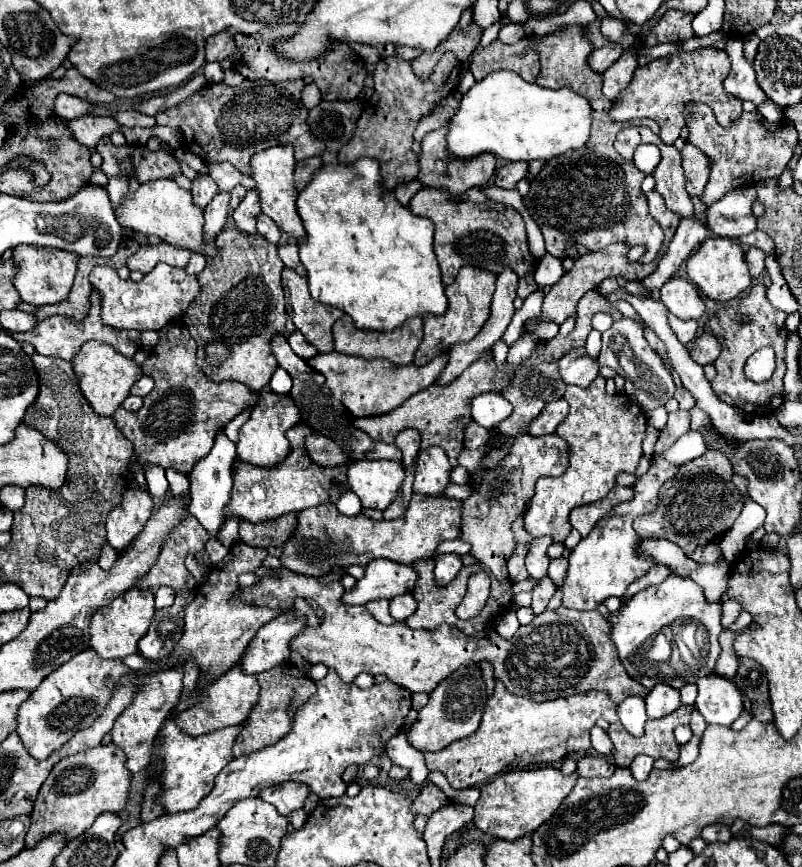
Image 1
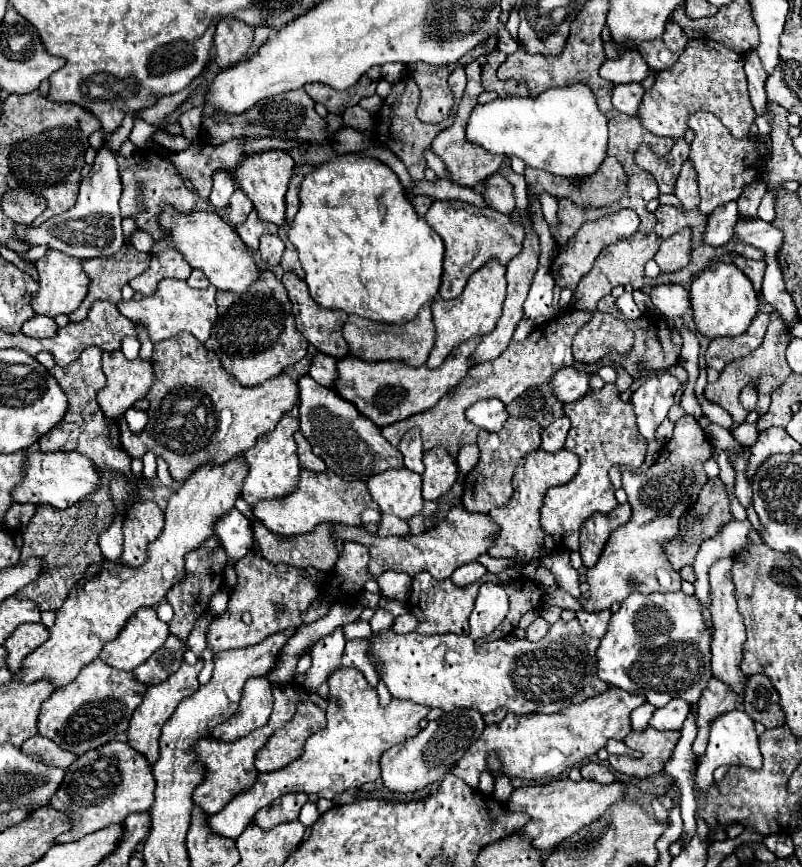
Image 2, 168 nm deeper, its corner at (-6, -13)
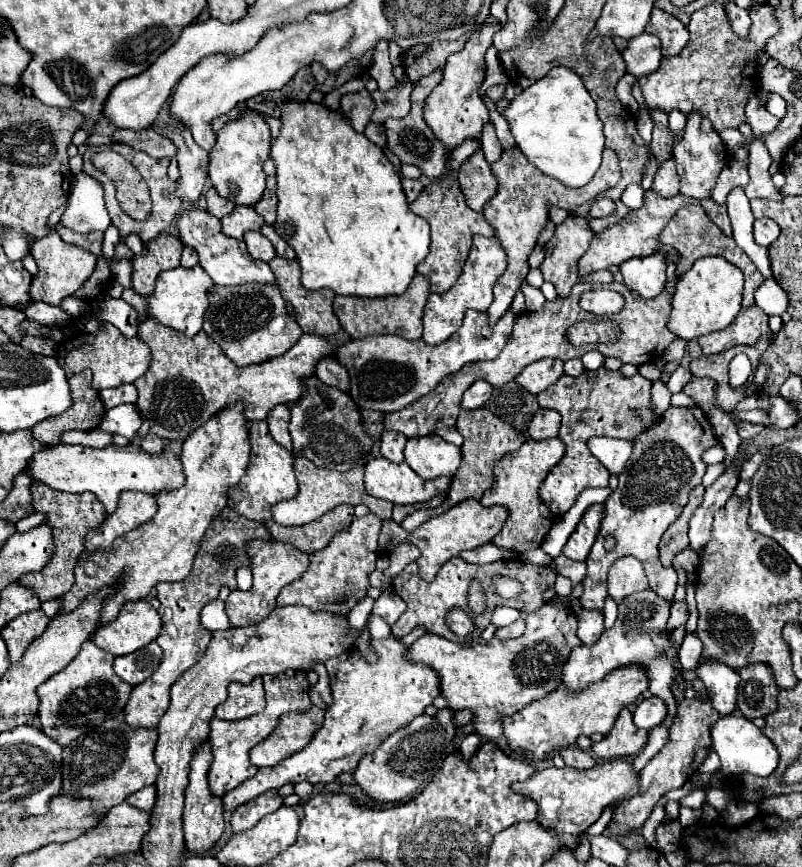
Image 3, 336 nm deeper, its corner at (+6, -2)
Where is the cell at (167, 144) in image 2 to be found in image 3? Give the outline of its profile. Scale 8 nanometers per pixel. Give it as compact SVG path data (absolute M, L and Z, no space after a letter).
M181 124L165 126L161 134L167 136L171 142L175 142L179 150L177 162L179 162L181 178L179 178L177 196L187 204L197 204L207 178L207 168L209 168L207 152L203 152L195 144L191 130L187 130L187 126L181 126Z

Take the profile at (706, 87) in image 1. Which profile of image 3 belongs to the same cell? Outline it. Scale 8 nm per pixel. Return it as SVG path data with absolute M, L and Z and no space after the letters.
M711 4L695 12L689 24L691 38L687 46L677 56L663 58L655 72L639 80L645 106L649 110L665 112L679 108L685 114L697 110L711 120L717 132L725 128L737 128L741 122L745 122L743 106L757 90L757 54L765 42L779 32L779 20L775 18L775 10L769 4L761 6L759 10L751 10L751 20L755 20L755 32L749 34L749 40L741 40L731 30L723 6Z

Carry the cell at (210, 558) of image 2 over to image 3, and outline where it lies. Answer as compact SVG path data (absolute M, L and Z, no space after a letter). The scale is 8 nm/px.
M225 508L211 522L207 532L203 534L191 574L185 580L159 582L155 586L157 598L161 602L159 616L163 620L163 626L173 628L173 630L167 632L167 628L163 628L159 632L159 636L157 636L157 644L163 648L163 652L167 652L167 658L161 660L161 664L153 672L153 676L149 676L145 682L137 684L131 690L131 698L129 698L129 702L127 702L125 710L123 710L125 722L129 726L155 728L159 718L163 716L163 712L169 706L169 688L177 682L177 678L181 674L185 674L193 664L197 664L203 658L207 642L211 640L211 632L207 632L207 630L203 630L199 626L199 612L209 600L217 598L221 586L237 588L235 570L239 566L247 566L249 564L247 554L245 554L245 544L247 544L247 540L253 540L253 538L269 540L267 528L263 524L259 524L259 522L253 522L249 518L243 518L243 516L235 514L235 510Z

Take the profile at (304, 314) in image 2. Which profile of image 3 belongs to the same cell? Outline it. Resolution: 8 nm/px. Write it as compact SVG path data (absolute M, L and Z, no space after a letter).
M273 258L269 262L275 278L277 278L277 284L279 284L279 290L281 290L281 296L283 300L287 302L287 310L289 314L297 320L297 324L301 326L301 330L305 334L317 334L321 338L327 338L327 336L333 336L339 332L339 320L337 316L333 314L333 298L335 294L331 290L305 290L299 282L299 262L297 260L287 260L287 258Z

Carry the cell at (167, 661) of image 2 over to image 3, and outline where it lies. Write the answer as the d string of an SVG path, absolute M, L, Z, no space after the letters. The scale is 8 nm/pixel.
M151 642L143 650L137 650L133 654L125 654L125 656L117 656L113 668L115 668L117 676L121 676L131 686L135 686L157 670L161 658L163 658L161 646L157 642Z

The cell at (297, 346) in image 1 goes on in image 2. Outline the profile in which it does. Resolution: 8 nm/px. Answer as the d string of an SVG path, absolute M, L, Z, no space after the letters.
M315 353L313 363L309 367L309 375L317 383L335 389L335 381L337 381L337 367L335 365L337 365L337 359L333 359L329 355L323 355L323 353Z

